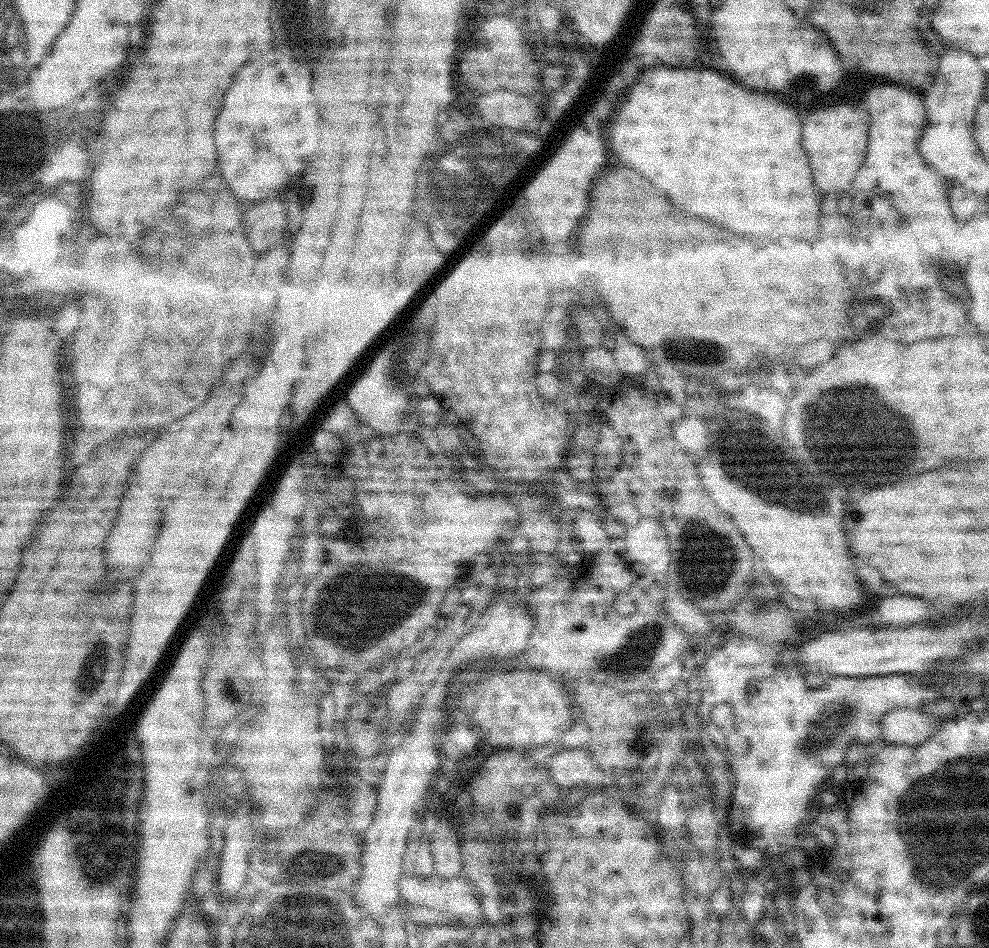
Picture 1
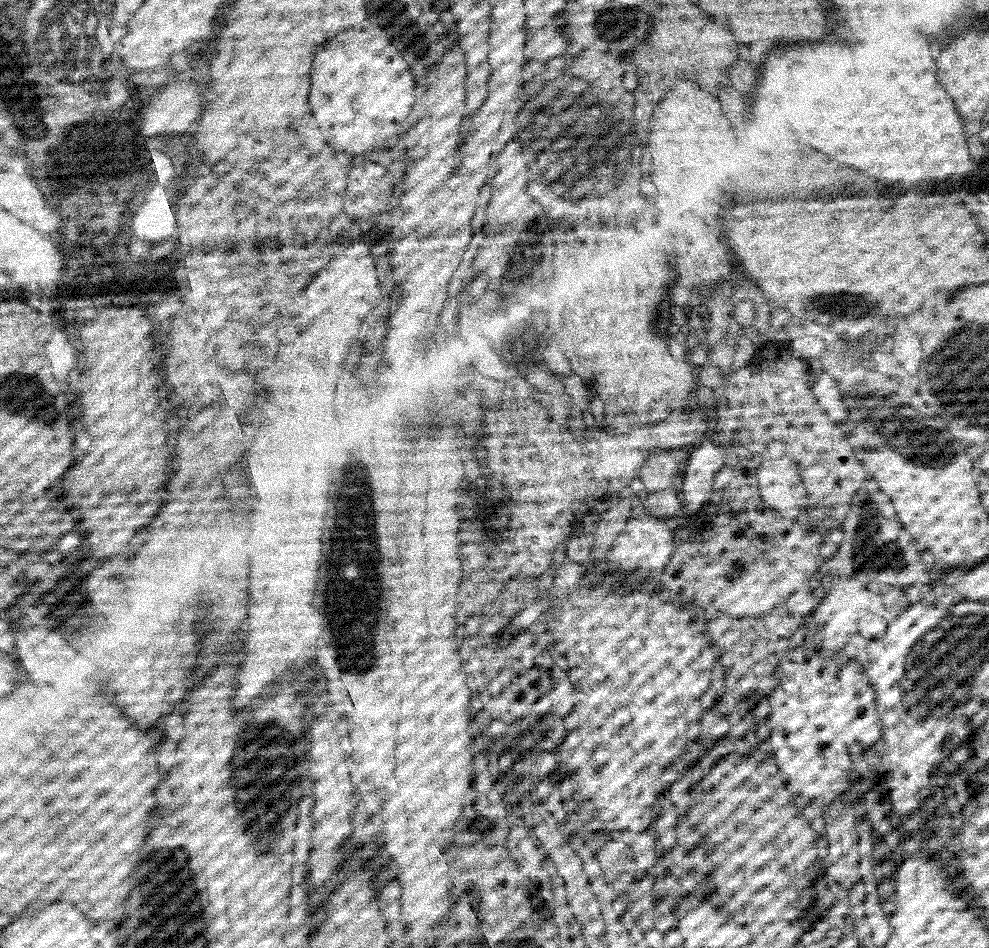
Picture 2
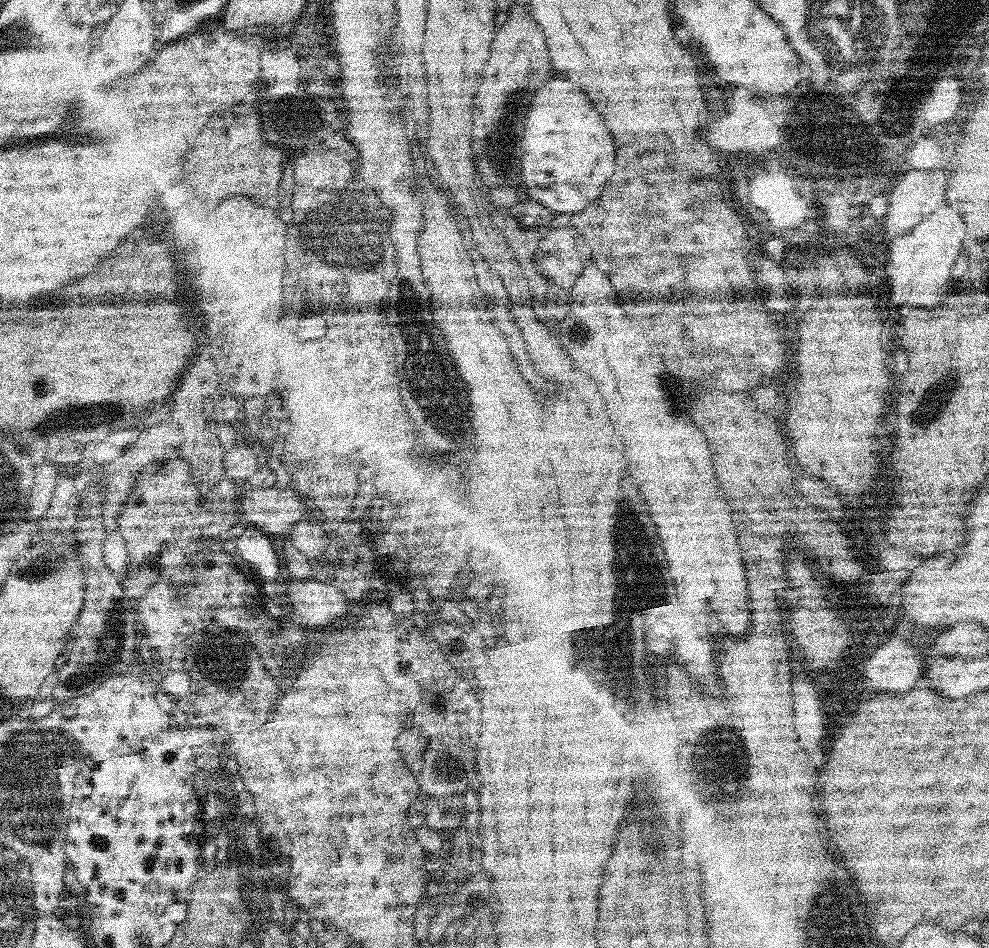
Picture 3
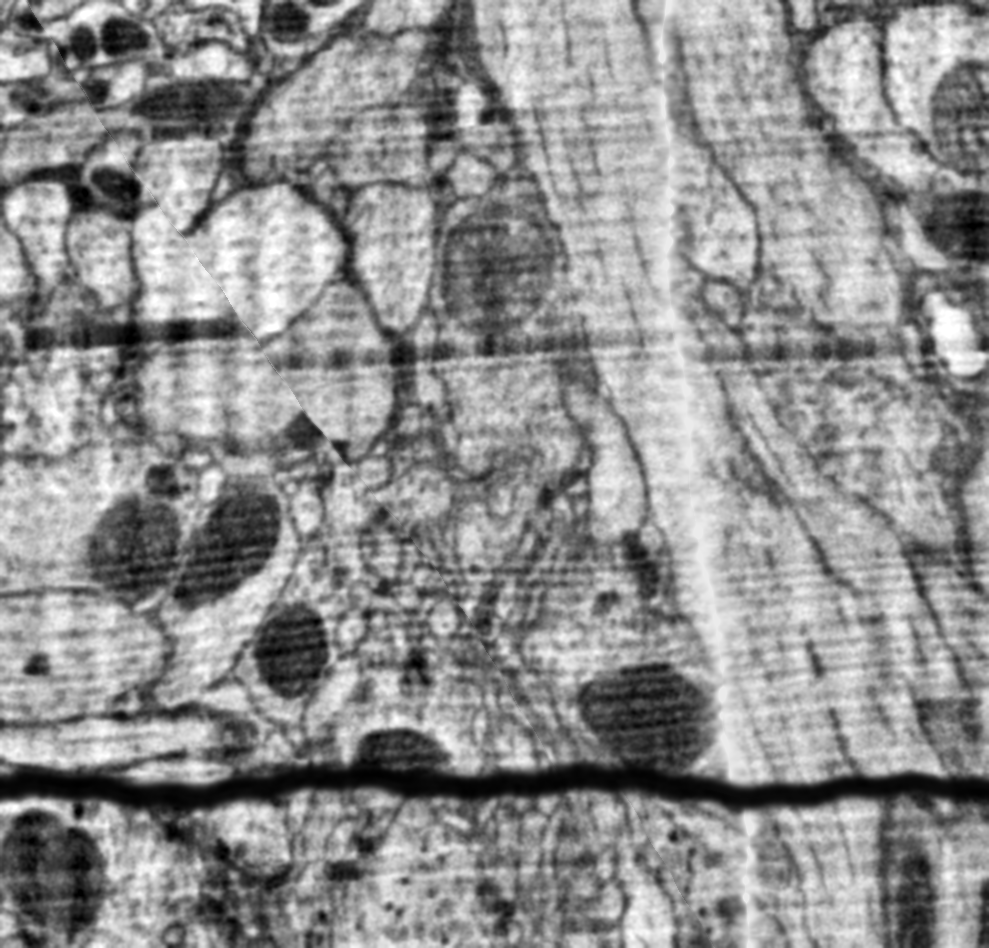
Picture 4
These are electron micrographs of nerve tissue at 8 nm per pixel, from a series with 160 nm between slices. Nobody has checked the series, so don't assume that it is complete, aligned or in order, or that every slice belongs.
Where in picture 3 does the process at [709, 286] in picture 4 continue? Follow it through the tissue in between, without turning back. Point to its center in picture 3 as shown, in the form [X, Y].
[558, 255]

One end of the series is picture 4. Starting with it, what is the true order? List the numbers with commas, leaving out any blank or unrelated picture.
4, 1, 2, 3

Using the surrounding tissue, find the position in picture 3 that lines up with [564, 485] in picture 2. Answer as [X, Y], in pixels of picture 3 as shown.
[413, 565]

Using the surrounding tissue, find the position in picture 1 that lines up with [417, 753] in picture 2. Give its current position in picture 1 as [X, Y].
[282, 779]

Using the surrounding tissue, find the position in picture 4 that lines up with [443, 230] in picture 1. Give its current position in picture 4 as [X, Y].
[536, 297]

